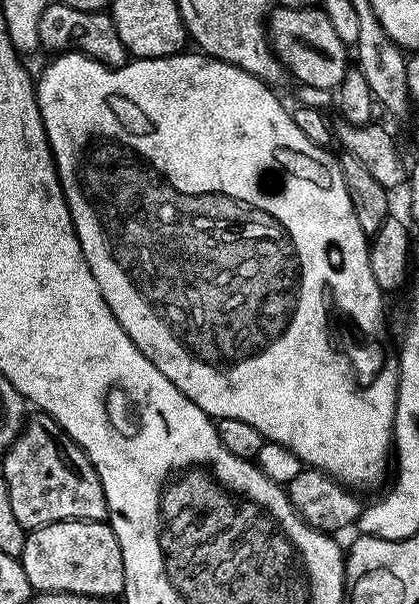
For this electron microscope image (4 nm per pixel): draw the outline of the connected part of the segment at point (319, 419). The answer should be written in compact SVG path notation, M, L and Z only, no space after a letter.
M61 51L57 57L35 81L37 90L37 102L43 119L45 134L49 140L49 150L53 152L53 162L57 164L57 179L61 183L61 190L65 196L65 202L69 204L73 226L77 232L79 243L83 247L83 255L91 267L91 275L95 275L95 285L99 287L101 299L107 303L109 312L117 324L123 327L126 338L132 341L133 346L139 347L143 357L154 365L158 373L164 375L166 381L175 383L179 387L181 396L191 399L191 403L197 405L198 410L206 417L214 419L240 419L243 423L251 423L255 431L265 441L274 441L287 451L291 451L301 461L302 466L310 469L319 469L327 473L354 490L369 489L377 485L385 477L385 468L391 465L391 446L393 444L393 420L395 419L395 407L397 406L397 375L399 365L396 360L389 361L389 353L385 350L385 301L383 290L379 283L375 283L375 275L371 275L371 263L369 262L369 241L359 222L355 220L355 207L351 207L351 195L347 195L347 183L343 183L343 171L340 160L329 154L328 148L311 143L299 127L295 127L292 112L276 97L274 90L255 75L243 71L239 67L227 64L214 57L206 59L196 52L182 51L176 53L171 59L133 59L120 69L111 69L98 61L91 61L86 53L76 51Z

